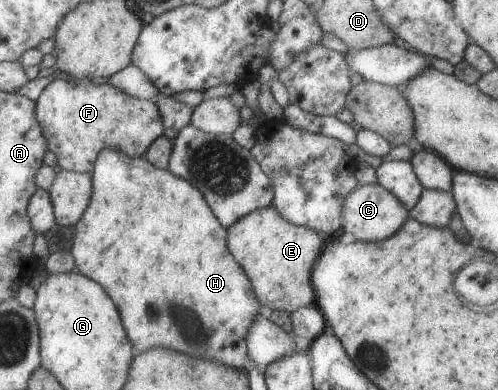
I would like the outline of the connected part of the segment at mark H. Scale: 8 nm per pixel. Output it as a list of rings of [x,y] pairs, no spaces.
[[[107,147],[99,152],[94,164],[92,185],[91,202],[76,224],[75,239],[70,251],[76,262],[76,270],[101,284],[105,292],[111,297],[111,300],[117,305],[125,332],[128,334],[135,352],[142,353],[149,350],[149,348],[153,348],[153,346],[163,346],[163,348],[171,348],[175,352],[189,354],[193,358],[215,361],[226,367],[229,366],[229,368],[234,368],[242,373],[247,372],[248,374],[249,370],[254,366],[254,360],[249,356],[246,336],[256,316],[261,313],[267,313],[266,308],[260,303],[249,277],[235,260],[227,246],[227,229],[223,228],[219,220],[213,216],[211,207],[207,204],[201,192],[190,182],[175,176],[171,171],[155,168],[153,164],[143,157],[133,158]]]

